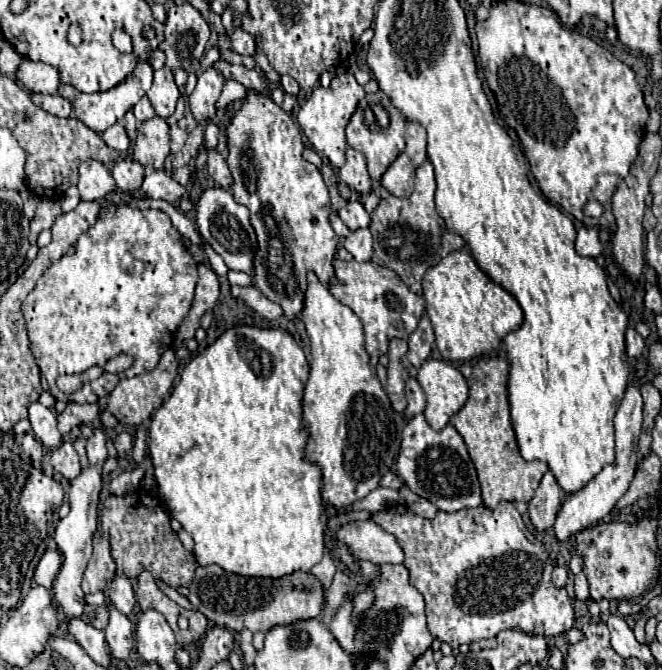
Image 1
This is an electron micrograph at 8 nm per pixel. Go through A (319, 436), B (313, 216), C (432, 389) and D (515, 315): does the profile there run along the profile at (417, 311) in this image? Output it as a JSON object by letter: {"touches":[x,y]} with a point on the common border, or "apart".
{"A":{"touches":[354,314]},"B":{"touches":[333,272]},"C":"apart","D":{"touches":[424,304]}}

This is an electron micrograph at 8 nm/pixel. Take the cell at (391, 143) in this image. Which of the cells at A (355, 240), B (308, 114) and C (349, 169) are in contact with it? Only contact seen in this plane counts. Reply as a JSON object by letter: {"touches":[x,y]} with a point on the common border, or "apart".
{"A":"apart","B":{"touches":[350,118]},"C":{"touches":[365,160]}}

